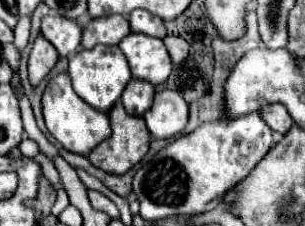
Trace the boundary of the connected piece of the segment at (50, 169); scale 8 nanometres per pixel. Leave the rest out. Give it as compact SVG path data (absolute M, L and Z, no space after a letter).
M32 157L32 159L42 165L44 175L48 175L48 179L52 179L52 183L56 183L56 187L60 187L60 175L58 175L54 163L48 157Z

